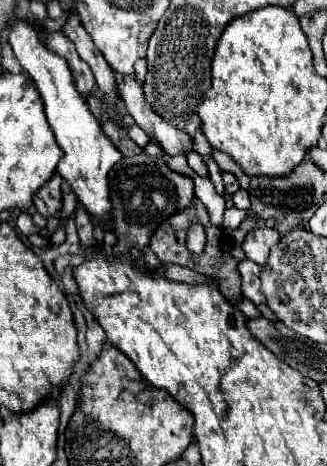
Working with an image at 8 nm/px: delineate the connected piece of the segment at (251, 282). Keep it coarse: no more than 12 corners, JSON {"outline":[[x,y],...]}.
{"outline":[[250,260],[238,264],[242,294],[256,306],[266,302],[260,292],[260,270]]}

